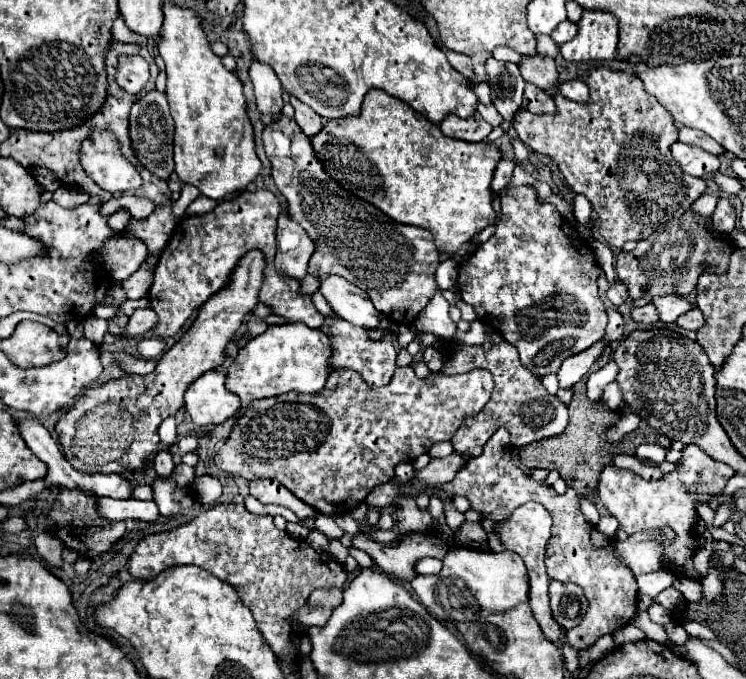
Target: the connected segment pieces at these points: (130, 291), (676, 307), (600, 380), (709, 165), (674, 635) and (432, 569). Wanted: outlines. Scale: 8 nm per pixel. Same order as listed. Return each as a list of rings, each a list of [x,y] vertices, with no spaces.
[[[141,264],[137,272],[133,272],[125,282],[123,282],[123,290],[131,300],[139,300],[139,298],[147,298],[147,292],[151,288],[151,272],[147,264]]]
[[[657,296],[653,298],[653,306],[657,308],[663,322],[675,322],[679,316],[693,308],[693,304],[681,296]]]
[[[611,360],[605,368],[593,372],[593,374],[589,376],[589,380],[587,380],[587,396],[589,396],[591,400],[601,400],[601,396],[603,396],[603,388],[605,388],[609,382],[615,380],[617,370],[619,370],[617,364]]]
[[[677,142],[677,144],[671,146],[671,154],[679,162],[683,172],[687,172],[687,174],[709,176],[709,174],[719,170],[719,158],[709,154],[709,152],[705,152],[699,146]]]
[[[674,620],[665,624],[664,627],[666,629],[668,638],[671,642],[677,645],[683,645],[687,642],[690,635],[686,633],[682,625],[677,624]]]
[[[423,558],[419,564],[415,564],[417,574],[437,574],[441,570],[441,560],[437,558]]]

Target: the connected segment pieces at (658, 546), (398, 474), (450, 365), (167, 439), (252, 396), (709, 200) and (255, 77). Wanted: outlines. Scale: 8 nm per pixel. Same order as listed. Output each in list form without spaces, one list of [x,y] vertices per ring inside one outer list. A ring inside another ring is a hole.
[[[661,528],[659,532],[635,532],[625,540],[615,542],[615,552],[619,552],[621,562],[635,576],[655,572],[661,568],[663,544],[675,540],[673,528]]]
[[[403,462],[403,464],[397,464],[397,466],[395,466],[395,478],[397,478],[399,482],[409,482],[413,476],[415,476],[413,464]]]
[[[501,340],[499,344],[491,346],[491,350],[483,350],[481,346],[465,346],[465,344],[461,346],[455,342],[445,342],[443,346],[449,356],[445,358],[445,364],[441,368],[443,374],[457,374],[457,372],[483,368],[491,372],[493,382],[495,382],[491,400],[483,406],[483,410],[477,416],[473,416],[473,420],[463,420],[463,424],[451,438],[451,444],[457,452],[467,454],[467,456],[479,456],[483,452],[485,442],[495,434],[497,428],[507,428],[511,436],[511,444],[515,448],[563,434],[563,430],[569,424],[567,404],[563,404],[557,396],[551,396],[545,390],[541,378],[521,364],[519,354],[515,352],[513,344],[507,344],[505,340]]]
[[[175,416],[167,418],[167,420],[159,426],[159,436],[161,436],[161,442],[163,442],[165,448],[169,448],[169,446],[175,442],[175,426],[177,426]]]
[[[303,322],[269,326],[267,332],[249,340],[245,348],[239,350],[237,358],[227,372],[227,390],[237,394],[243,402],[243,408],[237,416],[243,416],[247,406],[259,398],[279,396],[291,390],[297,392],[321,392],[329,376],[329,356],[331,342],[329,336],[321,330],[313,330]]]
[[[703,194],[699,200],[695,200],[695,204],[691,206],[691,210],[699,212],[701,216],[711,216],[713,210],[715,210],[715,204],[717,204],[717,196],[715,194]]]
[[[253,60],[249,68],[249,76],[255,88],[255,98],[257,98],[257,110],[261,114],[271,114],[279,116],[283,108],[283,88],[269,64],[261,64]]]

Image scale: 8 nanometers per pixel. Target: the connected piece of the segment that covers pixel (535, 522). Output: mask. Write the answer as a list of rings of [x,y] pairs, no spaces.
[[[527,504],[517,508],[505,522],[499,522],[493,526],[493,532],[497,534],[497,538],[501,540],[501,544],[505,546],[505,550],[511,550],[515,554],[519,554],[527,566],[527,574],[529,574],[529,606],[531,612],[535,616],[535,620],[541,624],[543,634],[551,640],[557,642],[563,636],[563,630],[559,628],[559,624],[553,620],[551,616],[551,608],[549,608],[549,576],[545,572],[545,544],[549,540],[549,530],[551,530],[551,516],[549,512],[539,504]]]

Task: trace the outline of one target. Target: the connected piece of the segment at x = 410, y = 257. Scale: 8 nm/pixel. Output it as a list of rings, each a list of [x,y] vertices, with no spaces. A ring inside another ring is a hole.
[[[279,116],[269,124],[263,130],[263,144],[273,166],[273,180],[285,196],[291,218],[303,226],[315,244],[309,274],[343,276],[367,292],[381,314],[395,324],[411,326],[437,290],[435,270],[439,266],[439,250],[433,244],[431,232],[399,224],[373,204],[343,190],[319,164],[309,138],[293,118]]]

